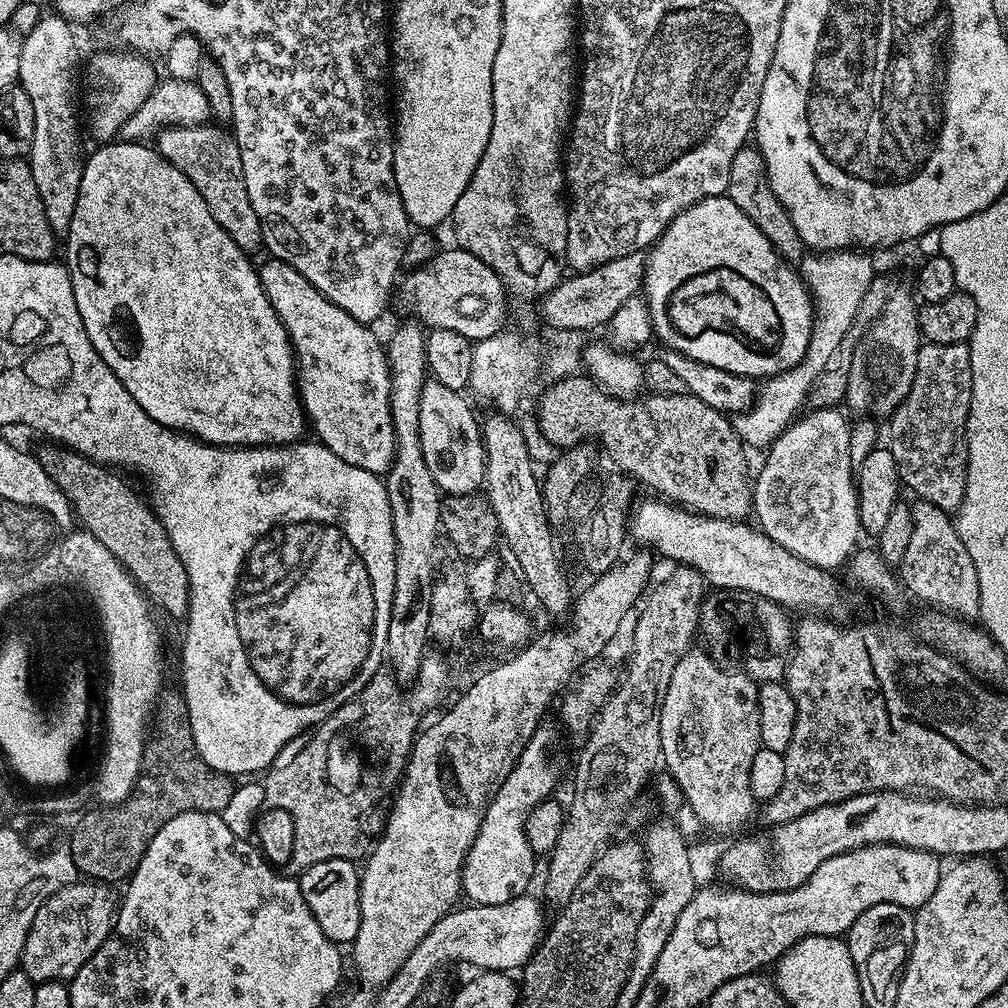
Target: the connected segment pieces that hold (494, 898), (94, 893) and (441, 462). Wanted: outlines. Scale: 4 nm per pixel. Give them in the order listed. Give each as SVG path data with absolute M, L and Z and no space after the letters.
M546 726L536 727L532 737L526 742L522 754L516 759L514 770L506 774L498 794L490 802L486 814L480 823L478 834L470 846L464 859L464 869L460 879L460 887L465 897L469 896L473 905L485 904L498 906L502 902L510 902L514 898L525 895L529 891L528 883L536 872L538 857L530 850L530 842L526 842L526 818L540 800L547 800L556 788L556 768L552 765L552 747L556 744L556 732Z
M77 882L50 894L50 898L38 906L38 914L34 914L34 922L30 922L30 934L26 934L26 946L19 963L33 982L71 981L72 975L96 953L98 946L102 946L102 942L114 930L118 896L112 891L114 888L111 884Z
M425 379L422 398L418 398L418 430L422 442L422 458L434 474L441 493L453 496L471 495L484 482L484 438L482 424L468 405L464 392L450 390L442 382Z

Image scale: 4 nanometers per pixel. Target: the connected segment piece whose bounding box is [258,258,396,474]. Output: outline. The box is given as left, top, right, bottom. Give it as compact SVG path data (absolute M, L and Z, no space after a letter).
M268 258L264 265L259 265L258 271L262 290L266 290L270 306L288 331L296 358L300 403L304 405L304 414L311 431L312 428L316 431L315 439L338 454L342 462L350 462L350 466L358 466L377 474L387 473L396 453L396 435L390 418L388 353L382 340L371 332L373 329L369 325L350 318L346 310L334 306L334 302L327 300L314 285L306 282L306 278L302 278L294 266Z

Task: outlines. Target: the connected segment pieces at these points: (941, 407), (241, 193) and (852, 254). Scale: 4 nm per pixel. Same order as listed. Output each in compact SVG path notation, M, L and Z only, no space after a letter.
M921 343L918 350L918 366L914 370L914 380L910 394L892 412L888 424L886 446L894 454L900 483L905 489L914 492L919 500L930 502L947 512L959 509L965 496L968 477L968 442L966 429L972 397L972 371L970 370L970 350L963 344Z
M215 123L191 124L177 128L161 128L154 140L154 147L160 157L170 166L182 170L186 178L202 194L202 202L214 214L214 222L234 238L234 242L249 254L255 254L264 248L264 223L254 214L254 206L250 206L250 194L246 194L246 178L242 174L242 158L240 147L236 145L236 137Z
M837 250L823 254L805 254L798 262L800 277L804 279L804 285L812 296L810 342L806 346L806 354L802 354L802 362L798 362L790 370L778 373L777 376L767 377L759 385L751 408L735 417L736 433L749 449L767 449L786 431L789 424L801 415L808 401L810 386L814 386L814 378L822 374L826 361L834 354L834 350L838 350L842 338L855 324L858 306L870 282L878 274L878 268L872 265L868 256L871 255L860 250Z

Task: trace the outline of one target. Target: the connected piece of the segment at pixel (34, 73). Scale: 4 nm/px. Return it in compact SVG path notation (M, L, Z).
M55 14L41 15L38 26L34 26L34 30L23 33L23 44L21 46L21 68L18 79L19 87L26 90L26 94L30 94L30 102L34 102L34 142L32 143L32 150L30 153L30 163L32 165L32 173L34 174L34 182L38 186L38 190L42 193L48 194L44 197L44 209L48 215L48 221L52 227L53 232L57 234L67 233L70 226L70 218L74 218L74 206L78 206L78 186L82 182L82 170L84 169L84 161L86 159L86 151L80 145L80 128L82 132L82 120L76 117L76 104L78 108L78 92L76 96L76 67L80 64L80 48L76 45L76 36L73 25L65 20L62 16Z

